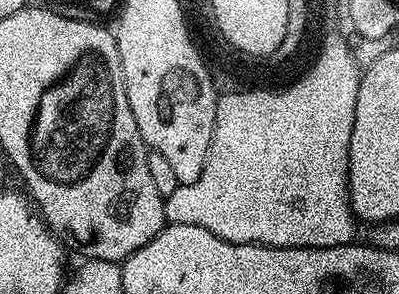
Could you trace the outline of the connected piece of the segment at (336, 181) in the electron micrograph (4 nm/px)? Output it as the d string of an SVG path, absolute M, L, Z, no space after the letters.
M346 39L333 42L329 46L324 60L319 60L313 80L292 88L291 92L282 92L283 96L250 95L230 96L219 105L218 127L215 133L215 144L211 144L211 152L205 158L205 170L201 170L201 178L197 182L180 184L173 194L169 194L163 201L164 213L191 212L190 223L201 226L217 238L234 244L267 244L271 248L332 248L342 244L350 244L356 239L356 217L351 210L351 199L347 193L347 175L349 174L349 138L353 134L353 114L357 110L357 90L359 89L360 65L355 62L355 55Z

